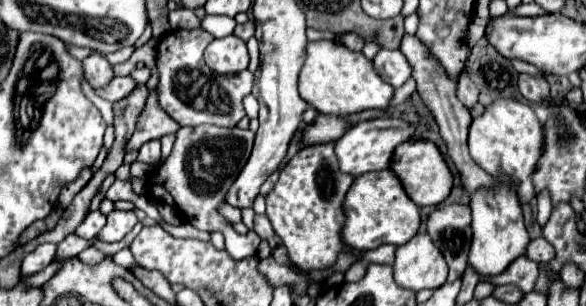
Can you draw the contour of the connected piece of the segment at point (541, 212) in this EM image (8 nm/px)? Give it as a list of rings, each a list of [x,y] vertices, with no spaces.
[[[541,190],[541,192],[537,194],[537,222],[539,222],[541,226],[545,226],[545,222],[549,220],[551,208],[553,208],[553,204],[551,204],[549,192],[547,192],[547,190]]]

